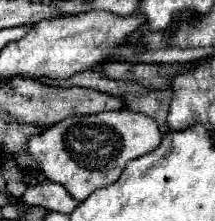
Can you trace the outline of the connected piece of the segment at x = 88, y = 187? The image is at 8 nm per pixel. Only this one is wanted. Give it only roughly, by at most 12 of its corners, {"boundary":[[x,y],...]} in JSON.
{"boundary":[[126,108],[30,138],[48,180],[82,202],[162,132]]}

